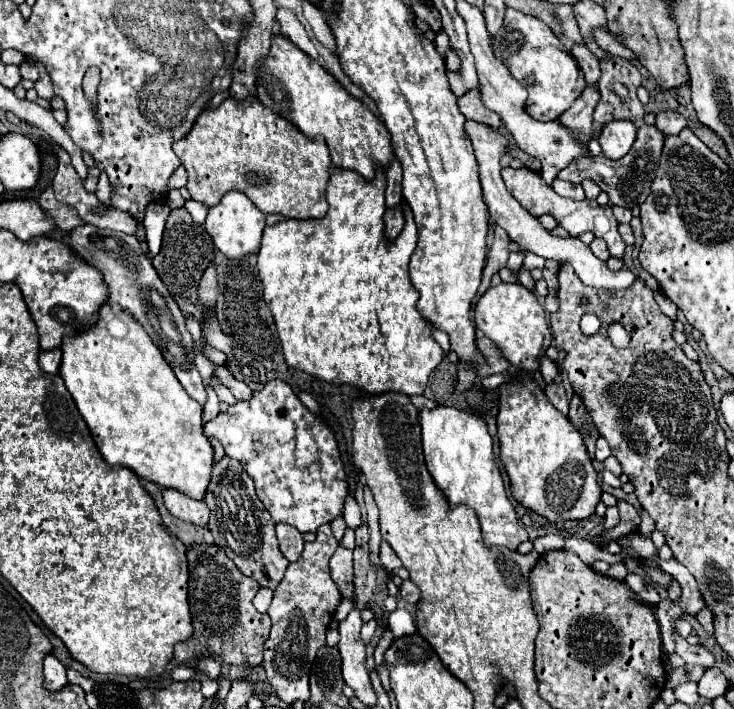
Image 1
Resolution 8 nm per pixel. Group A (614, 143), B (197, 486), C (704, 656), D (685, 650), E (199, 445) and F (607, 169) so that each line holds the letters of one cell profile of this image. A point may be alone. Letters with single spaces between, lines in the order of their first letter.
A
B E
C D
F

